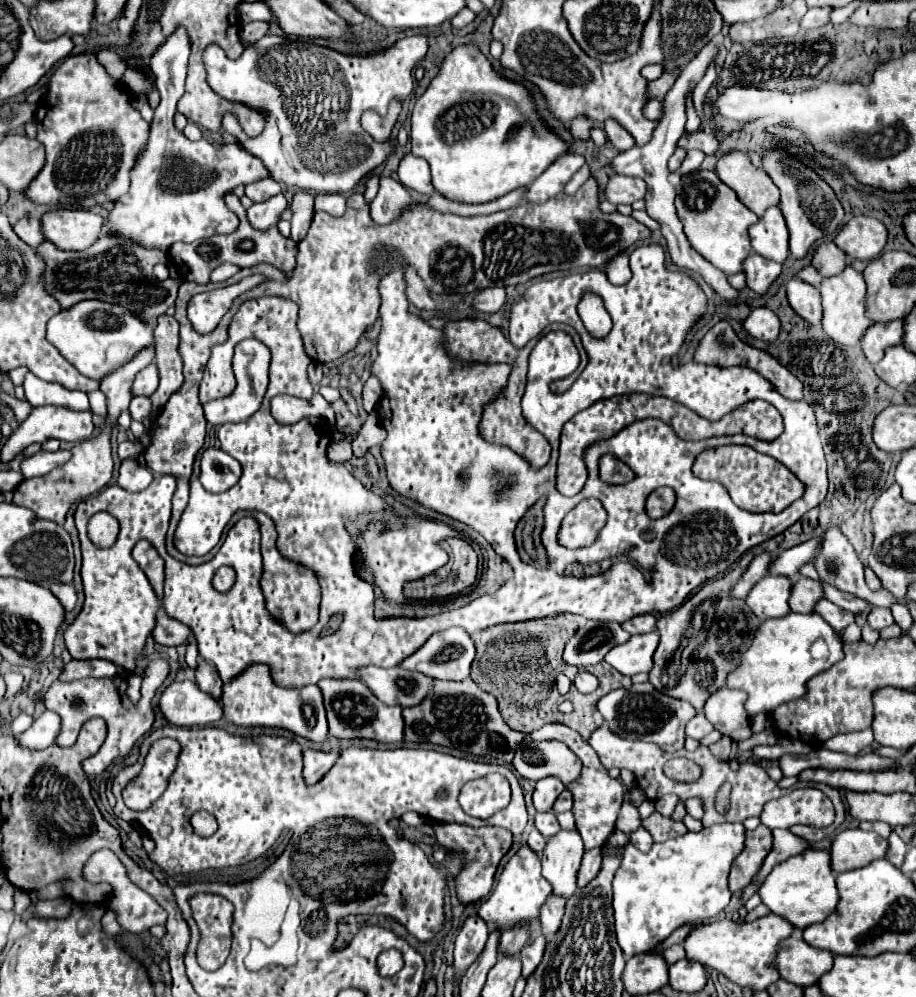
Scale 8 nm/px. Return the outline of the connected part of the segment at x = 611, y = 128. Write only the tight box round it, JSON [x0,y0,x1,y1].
[604,119,634,151]

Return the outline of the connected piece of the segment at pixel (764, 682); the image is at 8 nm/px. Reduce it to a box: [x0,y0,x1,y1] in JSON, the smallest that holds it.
[728,613,844,715]

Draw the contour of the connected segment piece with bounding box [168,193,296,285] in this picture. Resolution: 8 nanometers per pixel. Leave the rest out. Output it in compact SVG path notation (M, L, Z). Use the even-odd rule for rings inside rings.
M228 193L224 197L226 207L230 207L230 211L234 211L240 219L240 227L230 233L230 235L214 235L208 239L200 239L196 243L174 243L168 249L168 255L178 271L178 275L186 281L194 281L194 283L208 283L210 281L210 273L220 265L220 263L234 263L240 267L254 267L260 263L270 263L286 273L292 271L292 267L296 265L296 243L288 237L282 237L280 231L276 227L270 227L268 231L256 231L246 217L246 209L242 207L240 199L234 193Z

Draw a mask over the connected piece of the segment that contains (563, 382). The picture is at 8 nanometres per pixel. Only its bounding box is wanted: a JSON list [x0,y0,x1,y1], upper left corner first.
[550,371,578,393]

